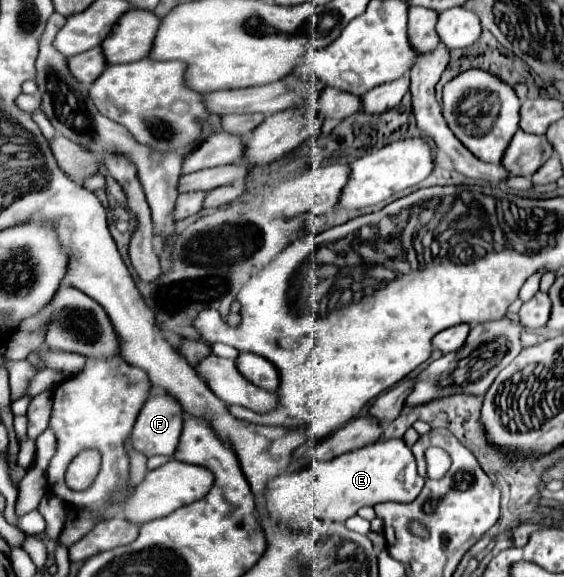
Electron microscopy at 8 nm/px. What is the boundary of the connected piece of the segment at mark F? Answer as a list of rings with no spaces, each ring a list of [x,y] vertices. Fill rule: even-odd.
[[[171,394],[151,396],[143,404],[131,430],[135,450],[145,456],[171,456],[181,436],[181,412],[179,402]]]

